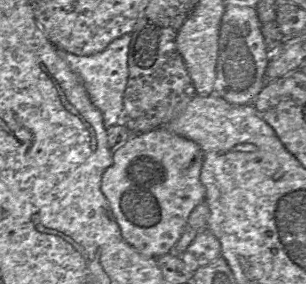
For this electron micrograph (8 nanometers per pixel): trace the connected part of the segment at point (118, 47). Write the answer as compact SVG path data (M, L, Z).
M124 34L114 39L103 51L87 56L58 50L63 60L82 80L92 103L101 111L106 129L123 121L123 98L129 73L130 41L131 34Z

